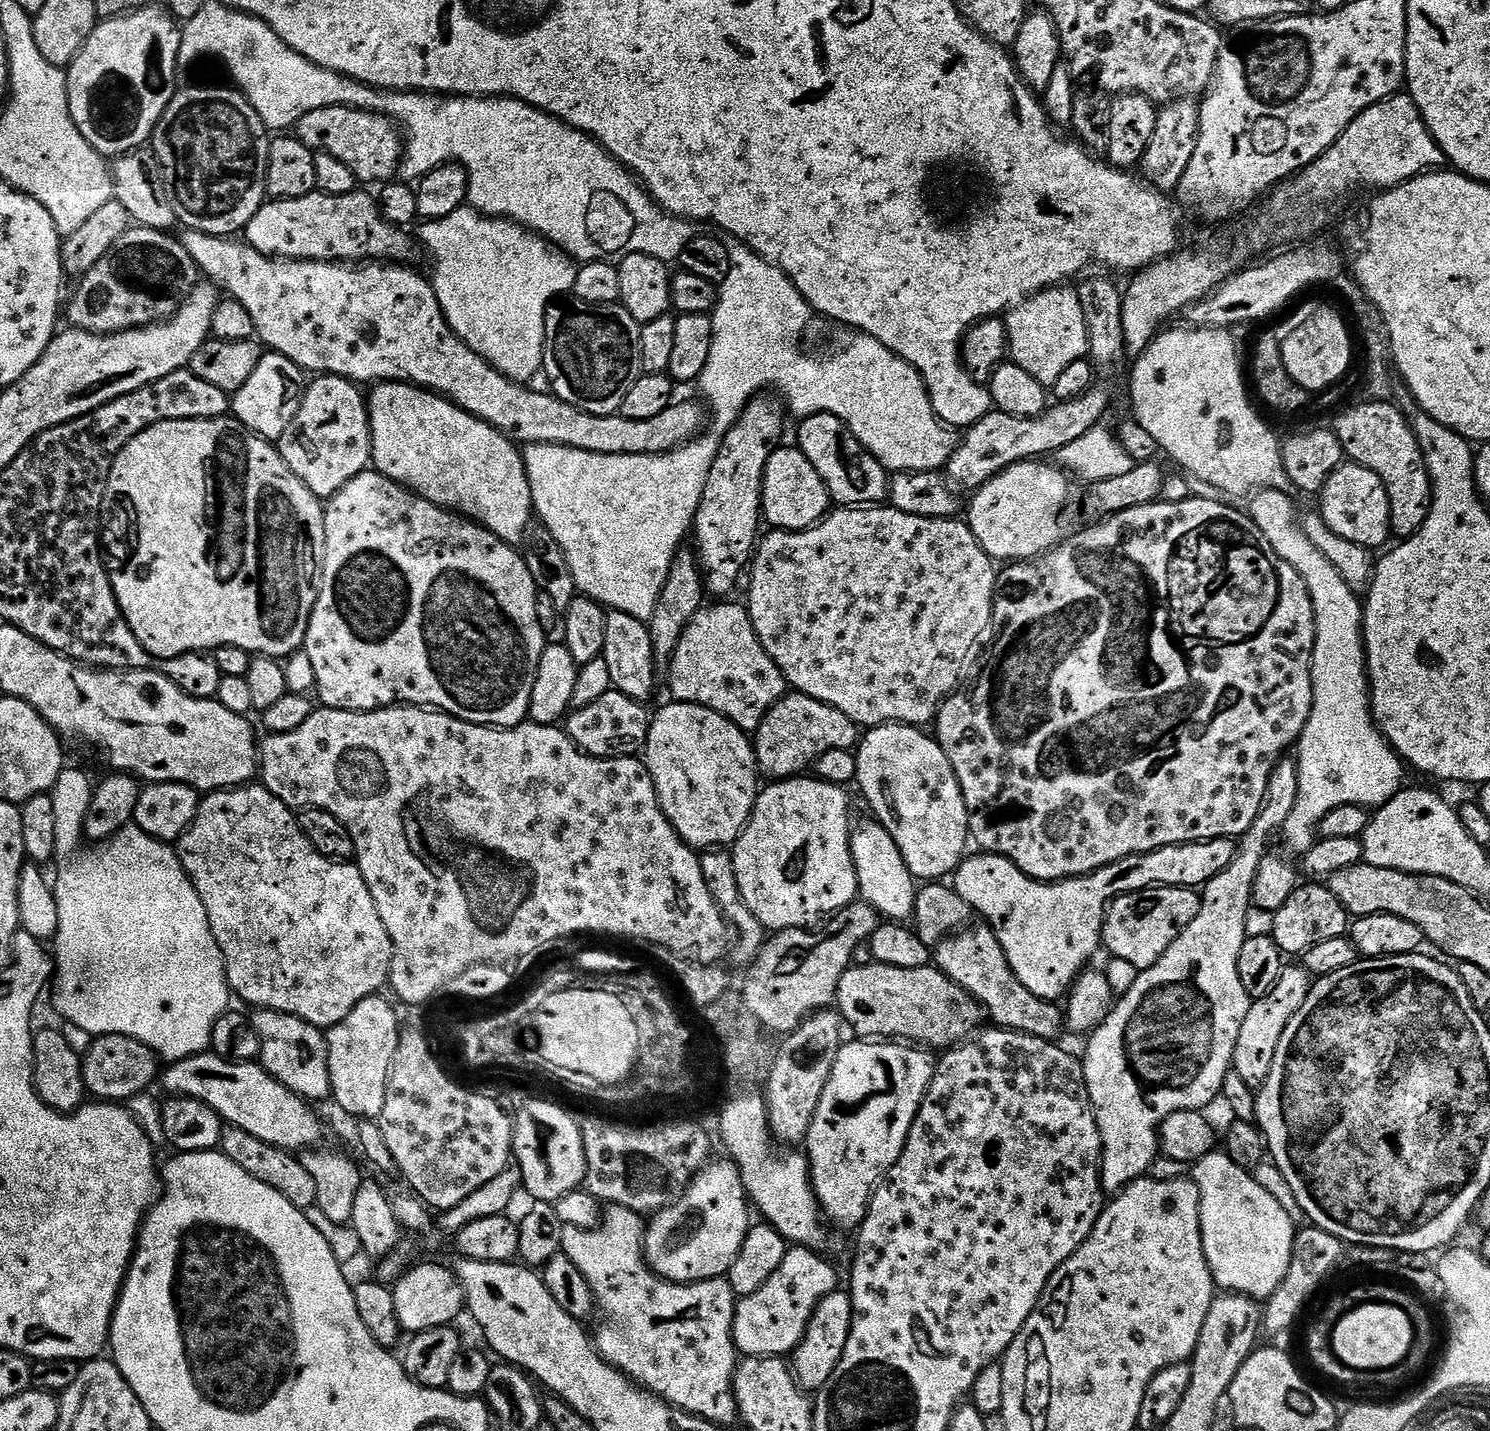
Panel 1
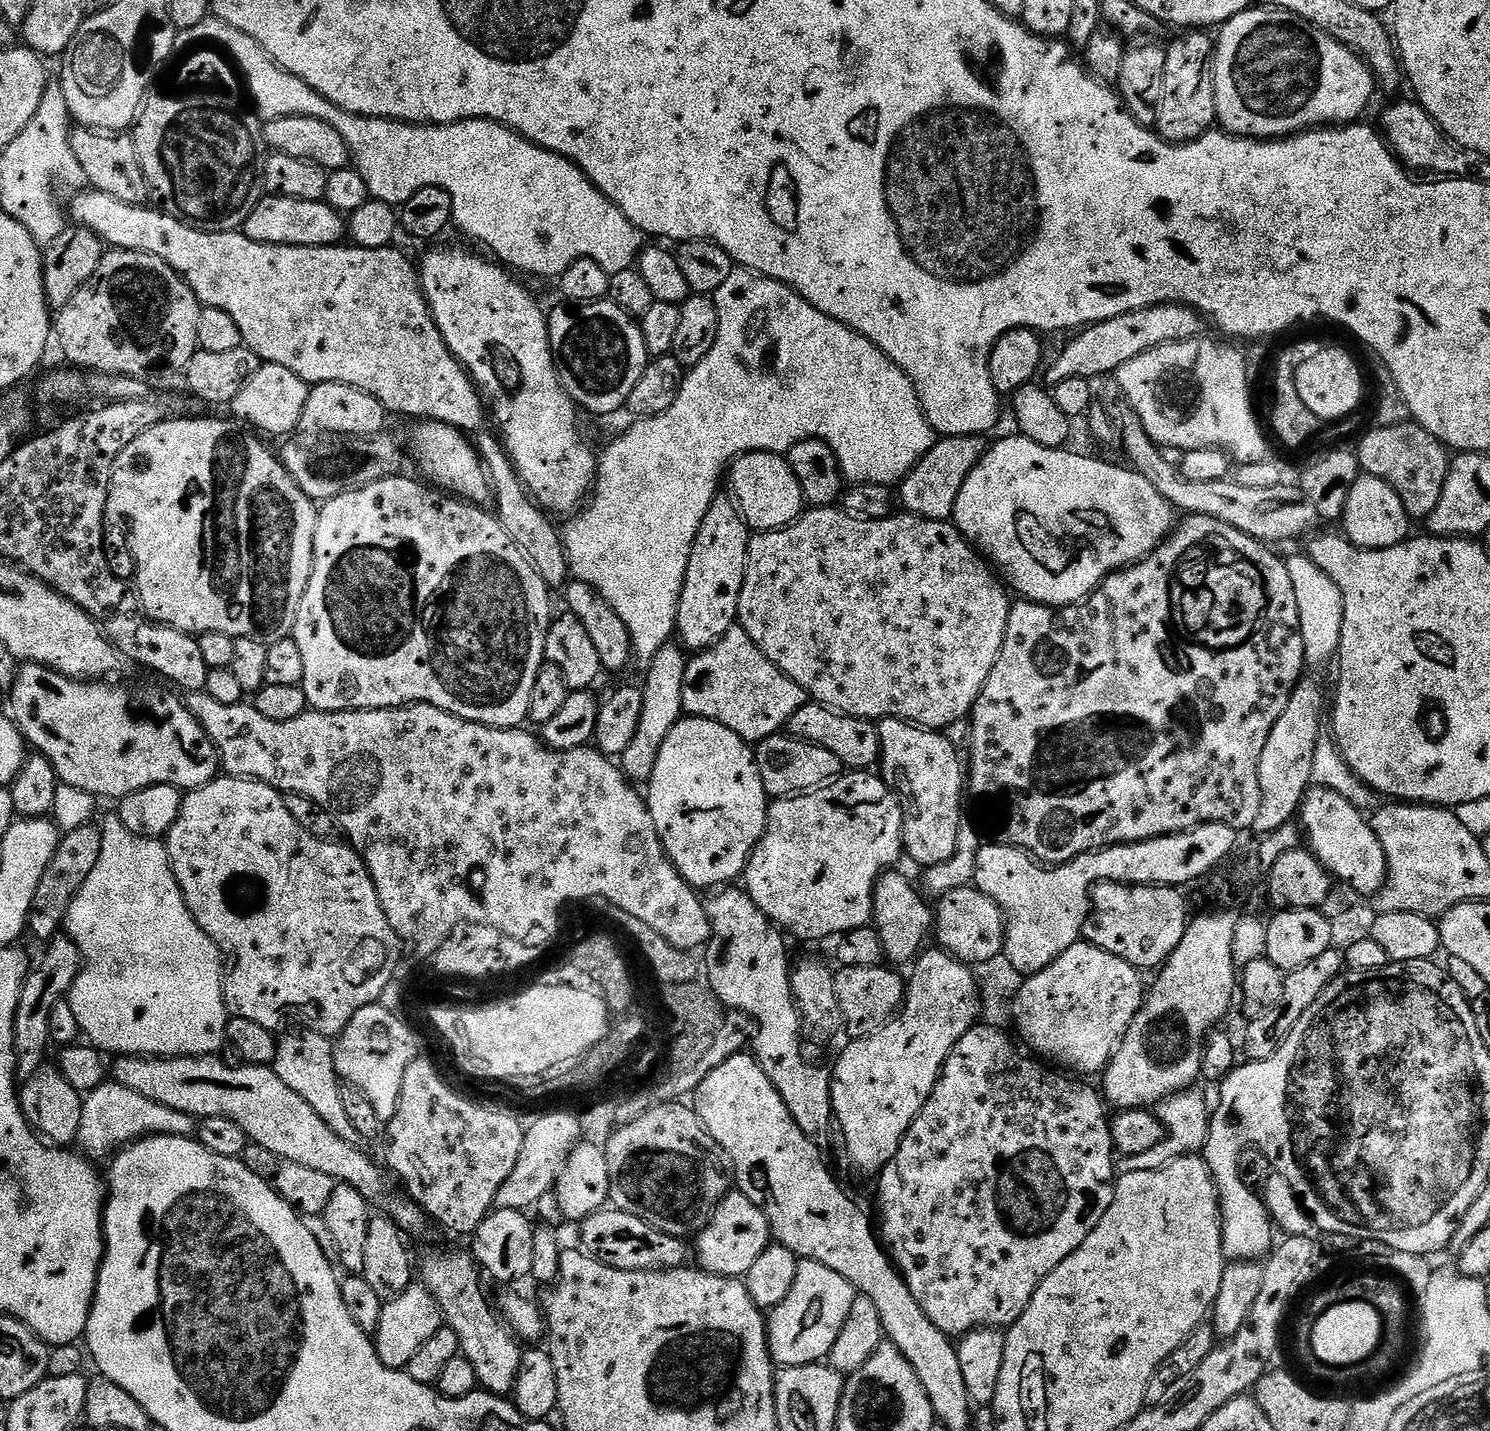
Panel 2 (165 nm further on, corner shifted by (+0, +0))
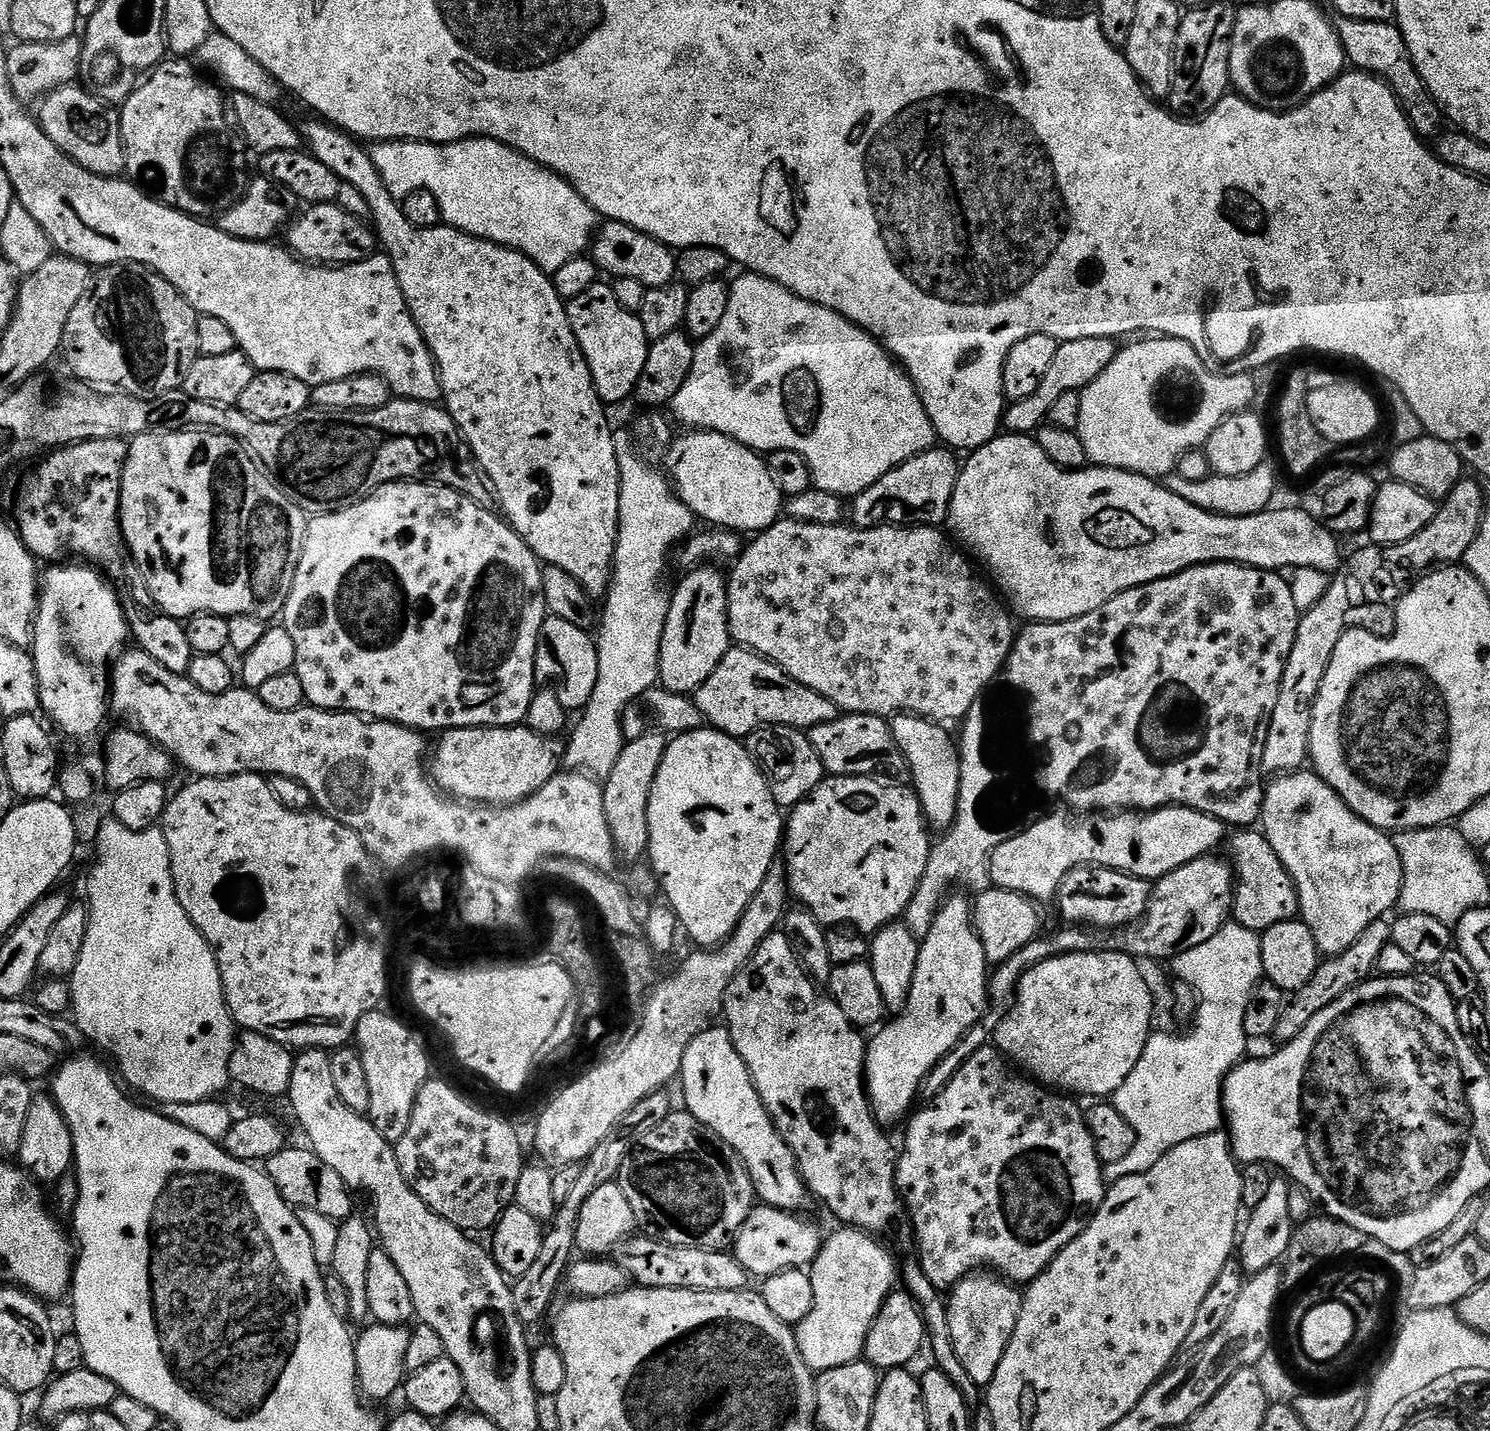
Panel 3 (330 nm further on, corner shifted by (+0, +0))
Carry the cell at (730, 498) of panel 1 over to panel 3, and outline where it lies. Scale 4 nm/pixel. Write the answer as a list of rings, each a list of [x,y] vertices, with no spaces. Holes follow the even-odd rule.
[[[701,566],[699,568],[687,571],[680,580],[680,585],[676,588],[676,593],[672,596],[672,601],[667,601],[666,611],[664,614],[664,629],[662,630],[662,646],[658,653],[658,680],[666,690],[677,692],[683,696],[694,694],[702,686],[702,682],[706,682],[706,678],[710,678],[710,674],[714,674],[714,670],[718,670],[718,662],[722,662],[722,658],[726,658],[728,649],[733,647],[734,641],[730,630],[728,629],[728,579],[729,577],[723,572],[720,573],[716,566]]]

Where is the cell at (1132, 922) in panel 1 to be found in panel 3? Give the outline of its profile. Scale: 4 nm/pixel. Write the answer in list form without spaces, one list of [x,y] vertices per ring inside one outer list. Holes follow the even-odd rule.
[[[1081,866],[1062,878],[1058,893],[1060,912],[1072,926],[1087,926],[1093,930],[1115,930],[1135,924],[1148,908],[1153,885],[1141,876],[1127,876],[1112,868]]]

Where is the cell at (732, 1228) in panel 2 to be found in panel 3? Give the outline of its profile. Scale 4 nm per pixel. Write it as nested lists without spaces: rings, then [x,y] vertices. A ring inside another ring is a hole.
[[[757,1206],[736,1232],[734,1255],[746,1269],[749,1277],[767,1278],[785,1272],[787,1268],[807,1269],[816,1260],[822,1247],[822,1236],[799,1215],[783,1212],[781,1208]]]

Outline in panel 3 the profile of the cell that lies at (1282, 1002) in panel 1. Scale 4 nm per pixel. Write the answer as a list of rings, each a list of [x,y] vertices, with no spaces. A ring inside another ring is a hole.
[[[1381,918],[1375,920],[1370,926],[1366,926],[1366,930],[1360,935],[1358,942],[1354,942],[1354,946],[1350,946],[1350,950],[1337,956],[1327,957],[1316,967],[1314,978],[1310,978],[1310,982],[1306,982],[1306,986],[1302,986],[1302,990],[1298,990],[1285,1003],[1284,1011],[1280,1013],[1280,1020],[1274,1033],[1274,1040],[1277,1040],[1275,1043],[1283,1046],[1294,1038],[1298,1038],[1298,1034],[1302,1034],[1306,1022],[1310,1022],[1310,1018],[1314,1018],[1314,1014],[1318,1014],[1318,1010],[1322,1010],[1327,1004],[1350,991],[1351,988],[1357,988],[1359,984],[1363,984],[1365,980],[1369,979],[1377,971],[1377,964],[1382,958],[1382,950],[1386,950],[1386,946],[1391,943],[1391,923],[1387,919]]]

